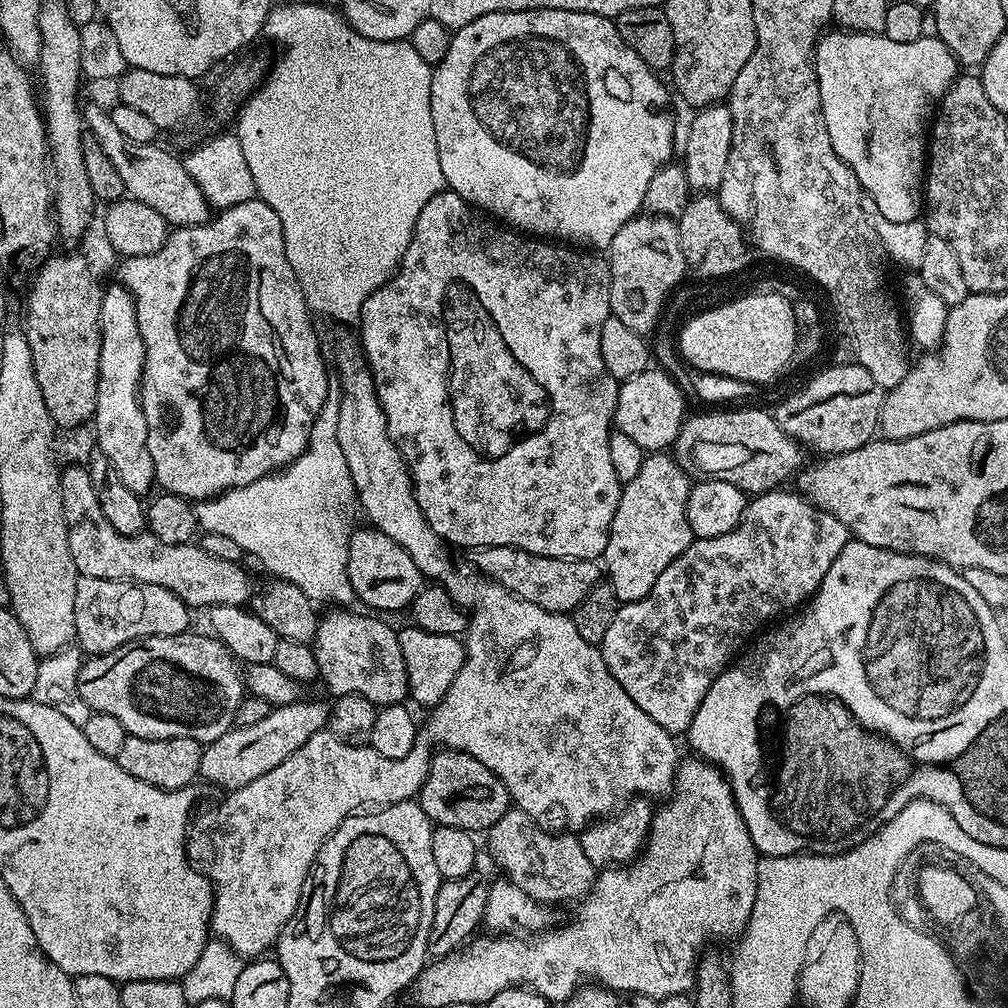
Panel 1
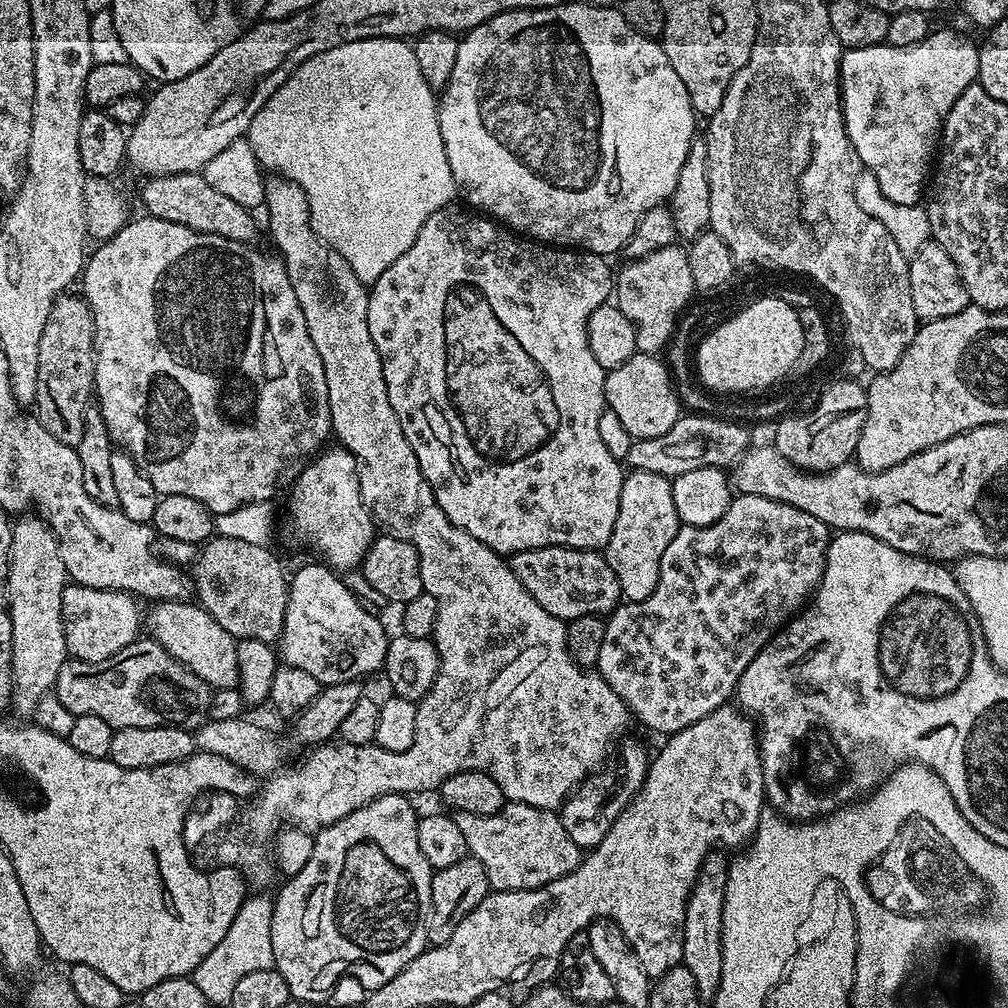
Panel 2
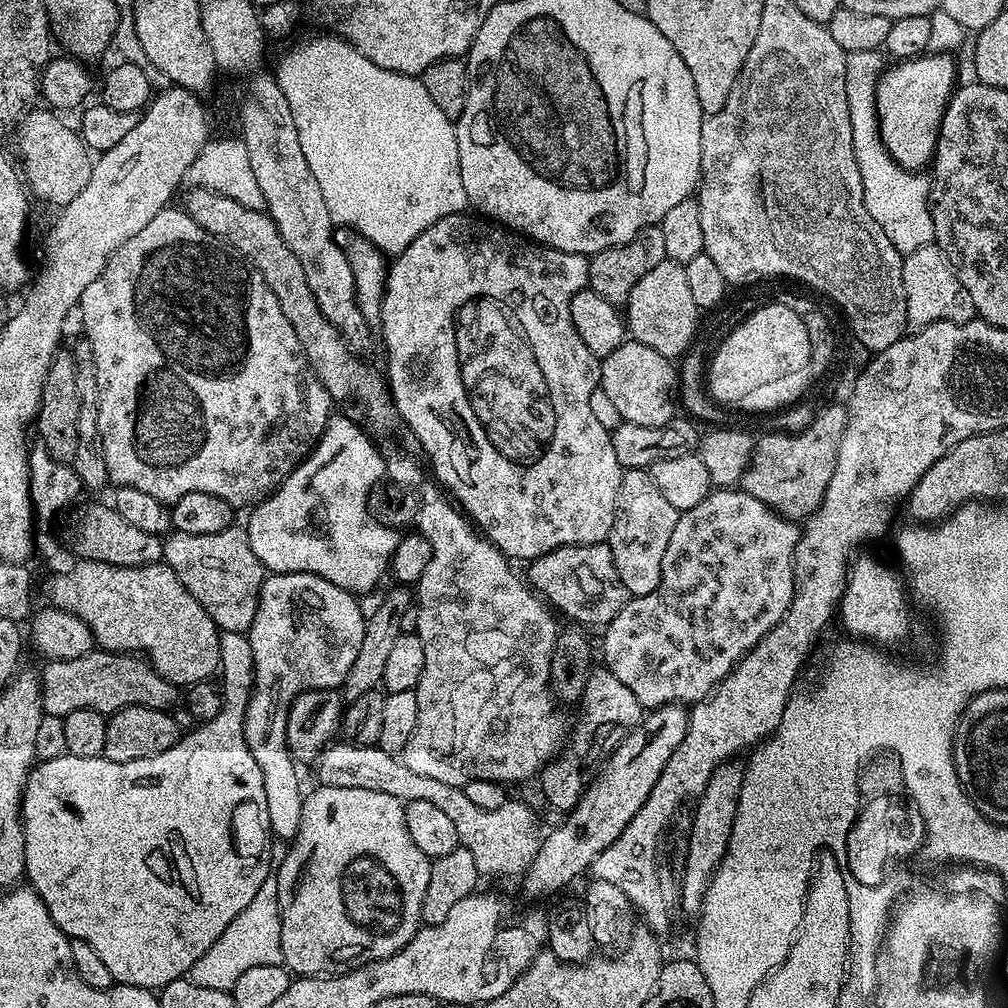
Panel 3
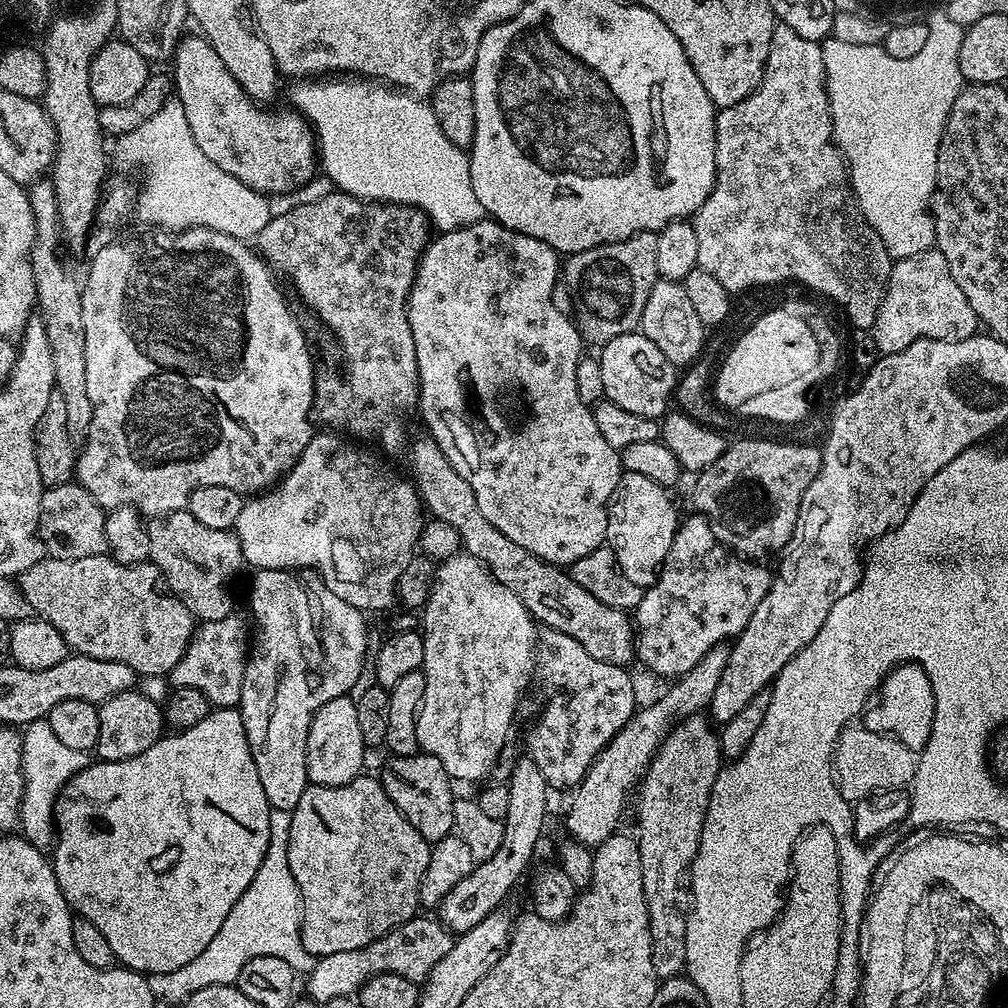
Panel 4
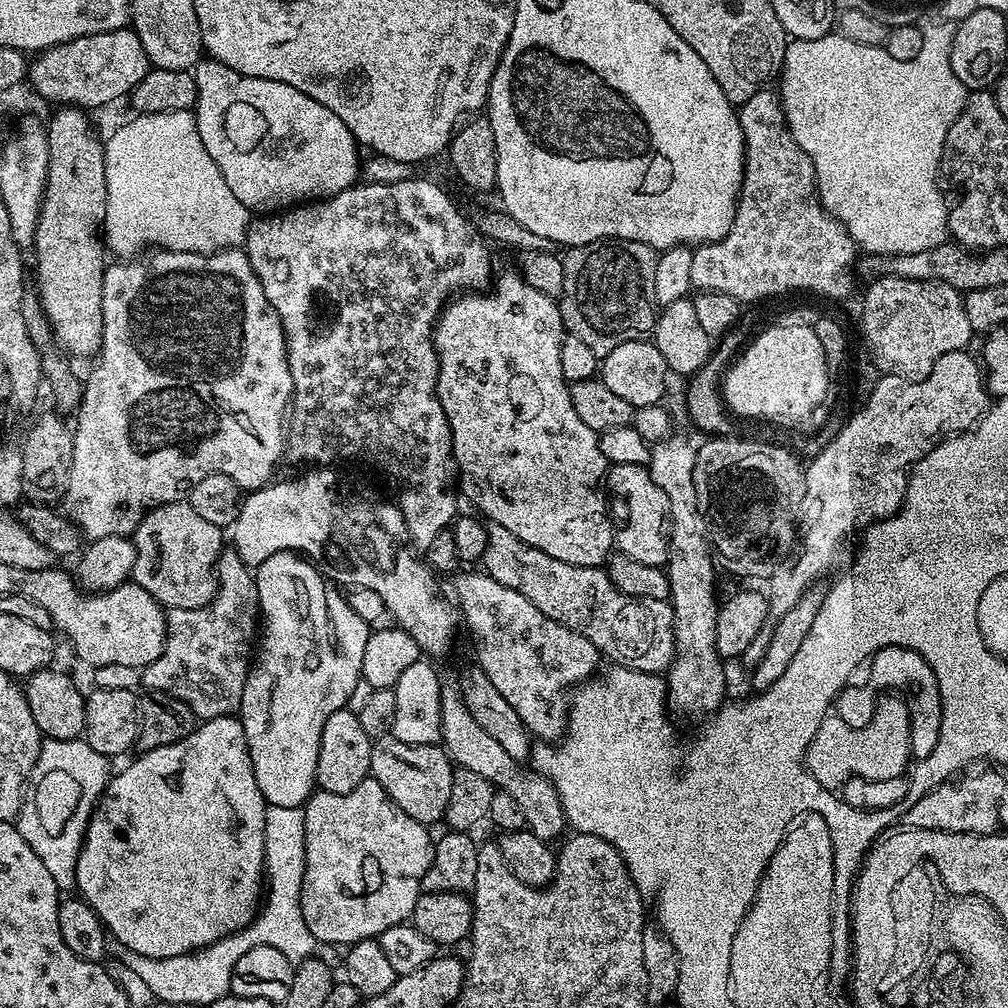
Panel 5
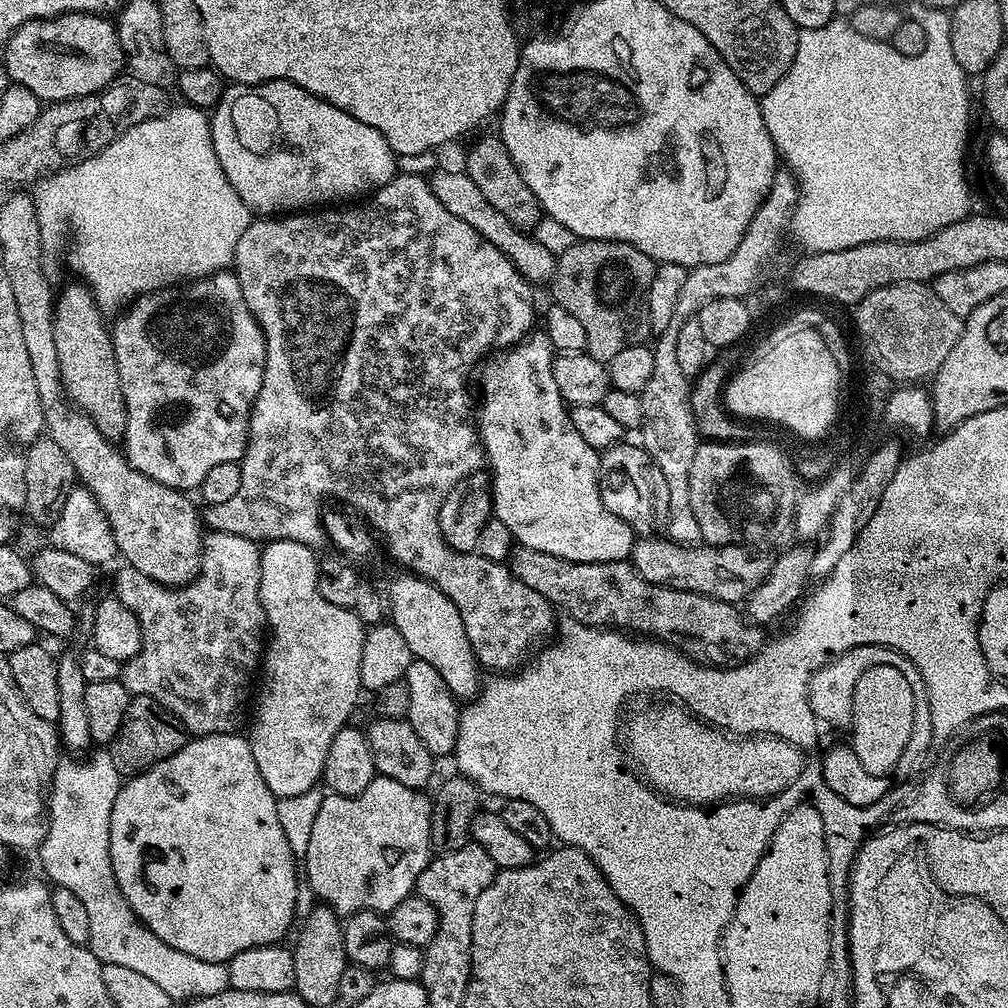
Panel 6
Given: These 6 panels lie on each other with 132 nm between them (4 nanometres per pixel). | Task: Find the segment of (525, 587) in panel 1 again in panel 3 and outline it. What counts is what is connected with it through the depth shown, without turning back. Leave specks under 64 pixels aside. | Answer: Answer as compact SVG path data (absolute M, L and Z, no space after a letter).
M606 542L559 548L539 556L527 568L527 583L533 589L539 590L553 609L558 608L565 612L582 626L608 625L627 606L630 599L626 586L622 586L622 578L618 578L618 566L614 566L614 554Z

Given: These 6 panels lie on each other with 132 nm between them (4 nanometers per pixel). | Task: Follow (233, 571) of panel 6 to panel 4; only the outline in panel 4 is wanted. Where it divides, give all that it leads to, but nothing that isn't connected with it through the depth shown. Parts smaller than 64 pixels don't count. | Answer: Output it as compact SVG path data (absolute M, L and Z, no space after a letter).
M233 614L221 620L197 623L186 646L186 654L178 658L178 666L170 673L171 687L199 690L206 694L213 709L237 707L242 698L242 678L250 651L250 624L245 620L239 614Z

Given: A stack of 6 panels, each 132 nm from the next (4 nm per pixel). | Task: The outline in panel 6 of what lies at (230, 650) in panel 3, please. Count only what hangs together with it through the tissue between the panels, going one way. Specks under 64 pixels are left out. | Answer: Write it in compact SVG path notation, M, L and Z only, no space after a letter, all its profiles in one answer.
M221 734L196 736L189 739L188 744L182 746L182 750L170 754L170 758L125 779L120 785L118 798L114 798L114 806L110 810L110 844L108 846L110 866L120 892L134 910L134 914L150 931L158 934L158 938L162 938L166 946L174 946L174 950L182 950L182 954L190 954L194 958L202 958L202 962L214 962L215 964L223 964L232 960L234 954L242 950L250 950L254 946L281 943L296 914L298 856L290 850L290 842L286 842L286 830L282 830L282 822L278 822L278 810L276 809L278 798L262 779L262 774L258 770L258 762L254 762L254 754L249 745L240 744L240 738L236 734Z

